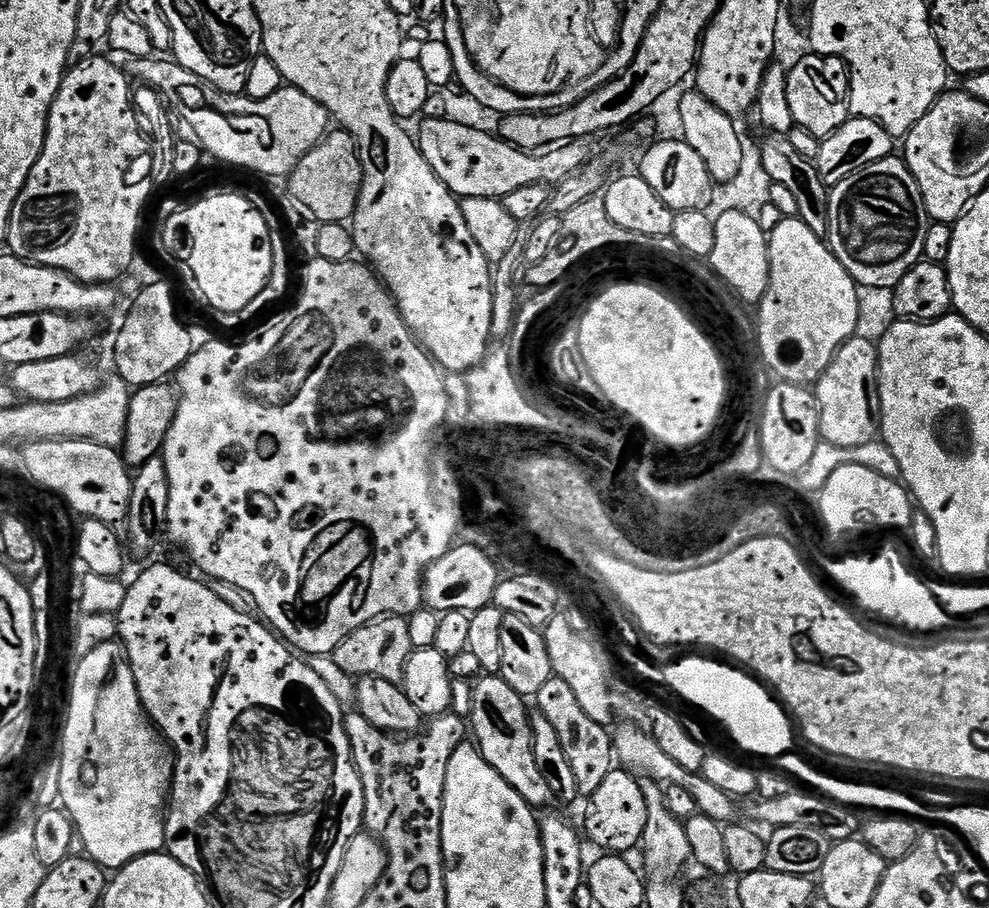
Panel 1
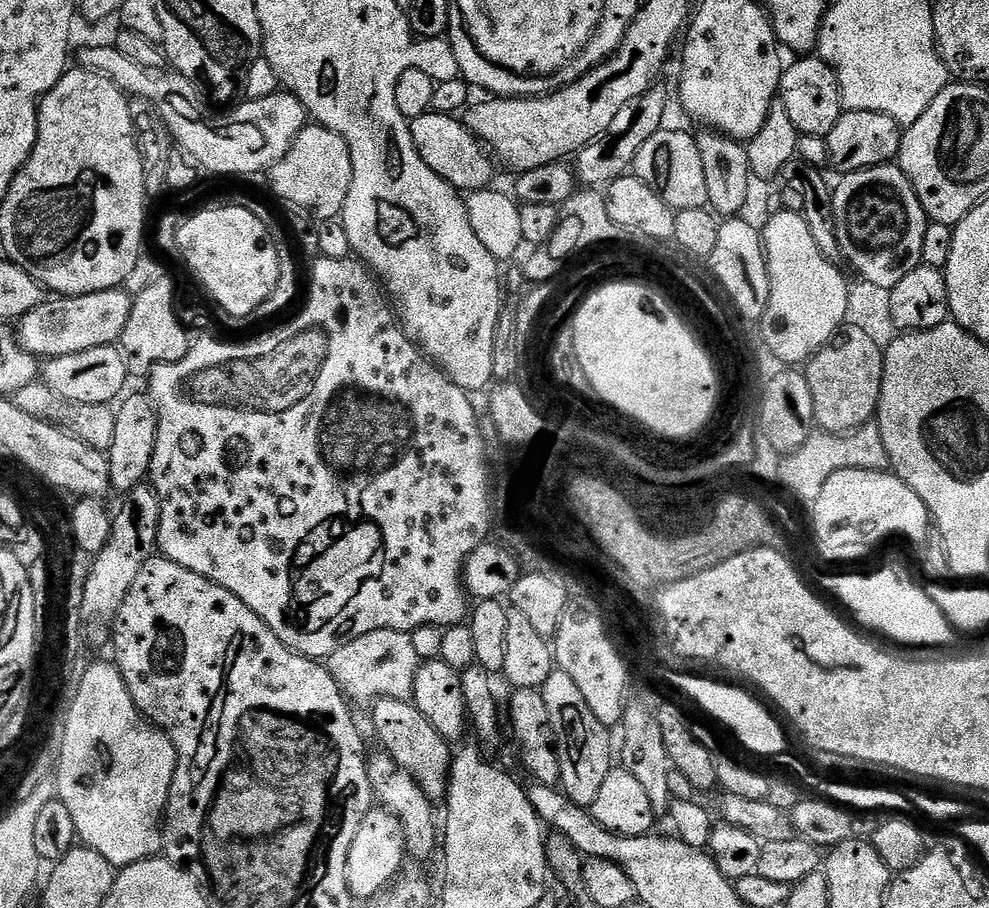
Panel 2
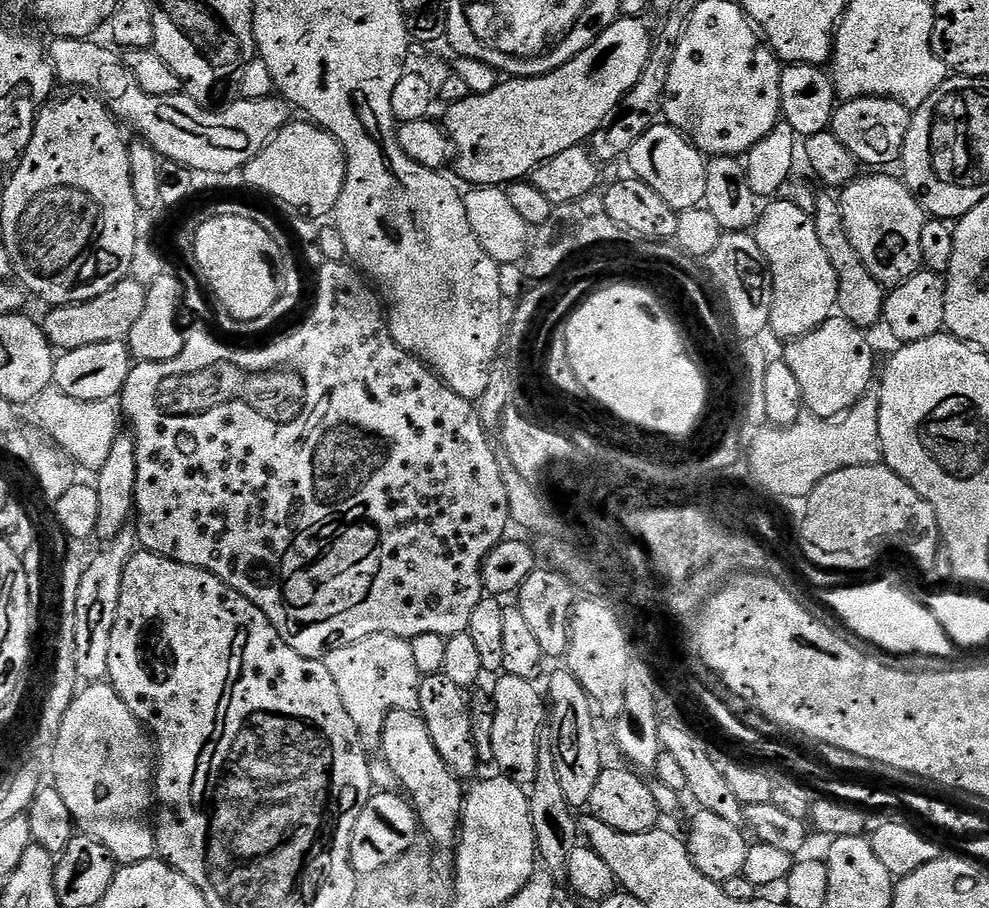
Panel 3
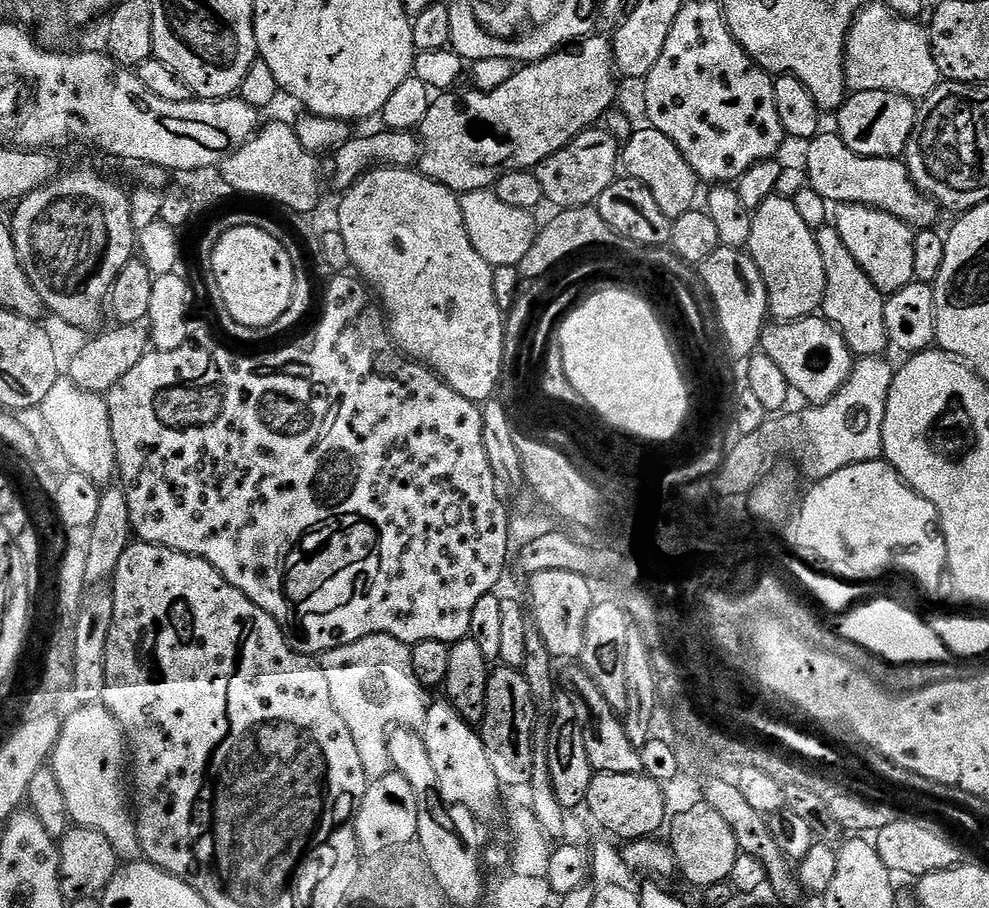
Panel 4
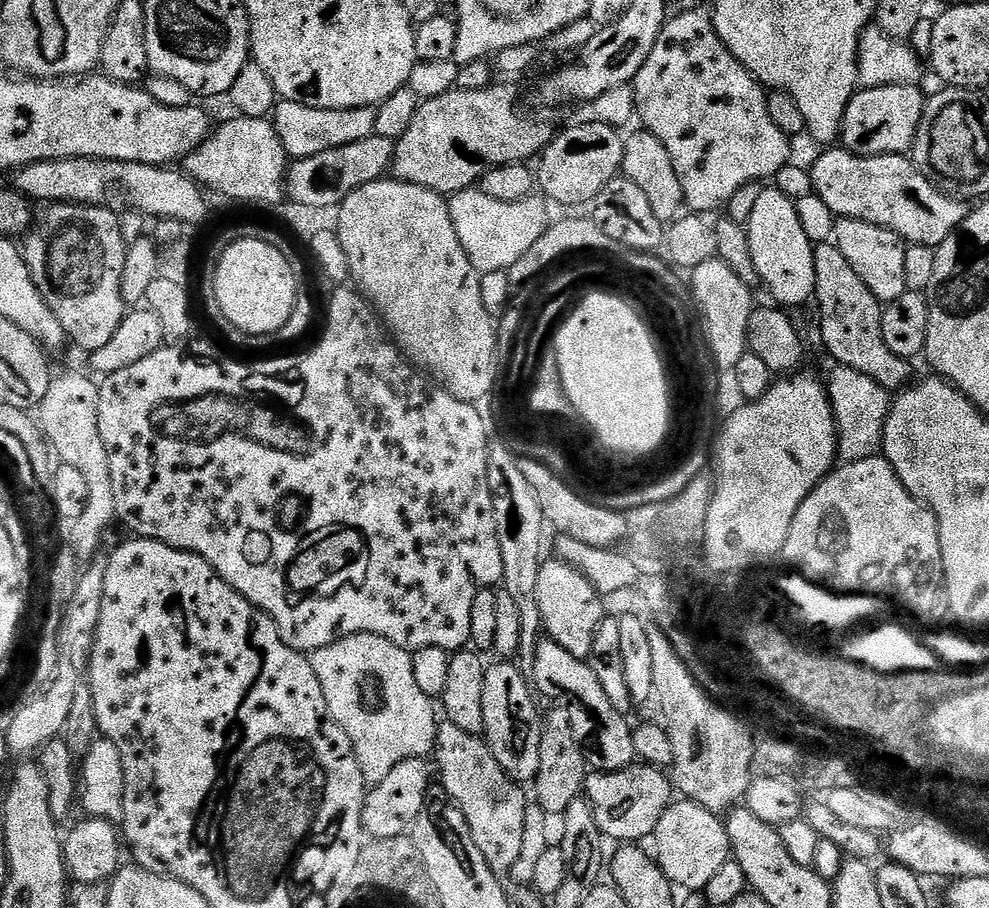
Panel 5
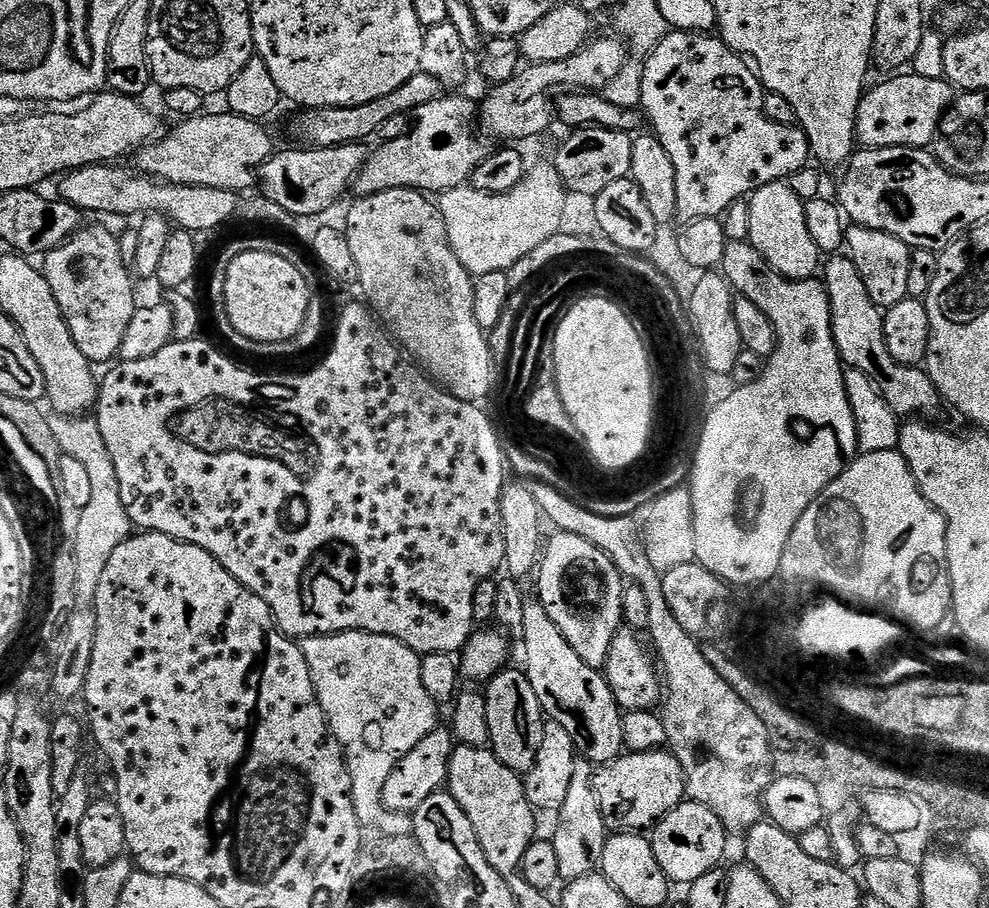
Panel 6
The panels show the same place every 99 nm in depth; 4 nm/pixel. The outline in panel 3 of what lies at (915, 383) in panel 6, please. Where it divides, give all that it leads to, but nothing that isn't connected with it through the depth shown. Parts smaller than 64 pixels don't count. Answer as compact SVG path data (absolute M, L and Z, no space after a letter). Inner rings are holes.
M817 191L816 212L812 215L812 221L814 230L818 230L818 242L822 242L822 250L826 250L826 258L830 258L830 266L834 266L834 274L838 278L836 306L839 315L845 316L854 326L871 330L875 324L881 323L884 315L886 288L876 281L870 270L866 270L854 246L850 246L850 234L846 234L846 226L842 222L840 201L831 191Z

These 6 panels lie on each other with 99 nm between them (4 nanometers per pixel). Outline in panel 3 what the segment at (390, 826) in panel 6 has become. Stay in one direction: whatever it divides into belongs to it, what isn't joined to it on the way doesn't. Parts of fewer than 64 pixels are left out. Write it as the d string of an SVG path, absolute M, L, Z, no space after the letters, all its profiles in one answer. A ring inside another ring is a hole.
M370 634L370 638L358 638L358 642L350 642L350 646L335 648L323 661L338 686L338 694L342 694L346 714L354 718L354 726L358 726L365 741L379 741L384 719L394 710L414 712L420 707L422 677L418 666L414 666L410 640L394 634Z

